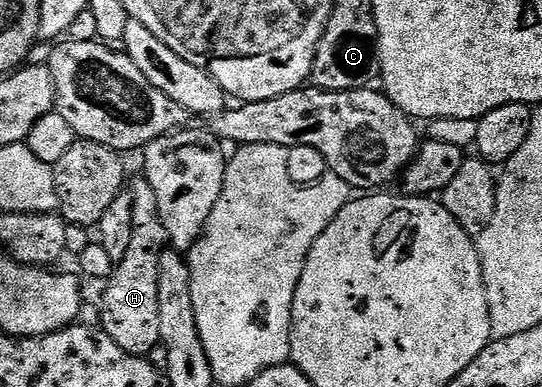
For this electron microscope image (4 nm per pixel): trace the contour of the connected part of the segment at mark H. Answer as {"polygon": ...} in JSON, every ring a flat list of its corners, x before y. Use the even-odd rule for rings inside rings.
{"polygon":[[140,186,139,192,134,192,133,205,133,237,129,237,129,249,125,249,125,257,118,260,115,265,115,272,111,274,109,282,106,284,107,292,103,295,103,320,101,326,125,353,134,355,150,356,154,347,158,348,161,343,161,305,159,304,159,294,157,293,157,273,159,272,159,262,161,253,168,250,167,234,165,225,161,221,161,213,157,209,157,197,151,192,151,188]]}

